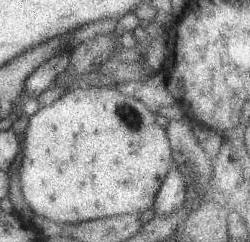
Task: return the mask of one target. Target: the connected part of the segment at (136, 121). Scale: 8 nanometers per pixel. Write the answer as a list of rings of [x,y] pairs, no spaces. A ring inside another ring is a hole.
[[[98,86],[69,90],[60,99],[30,116],[18,173],[24,199],[35,216],[59,224],[75,224],[138,214],[152,208],[157,191],[175,165],[175,149],[167,128],[156,123],[156,117],[143,101],[116,88]]]

